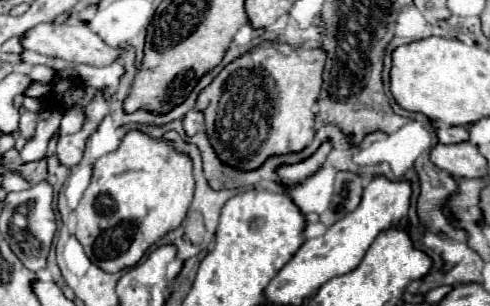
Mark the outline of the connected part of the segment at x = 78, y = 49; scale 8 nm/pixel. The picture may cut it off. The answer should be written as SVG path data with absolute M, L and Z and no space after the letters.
M39 23L37 27L33 27L31 31L27 31L21 39L23 49L27 51L35 51L39 55L47 55L47 57L57 57L63 59L67 63L87 63L87 65L109 65L121 51L109 47L105 41L101 41L101 37L93 31L89 31L89 27L85 27L83 23L79 25L57 25L57 23Z

